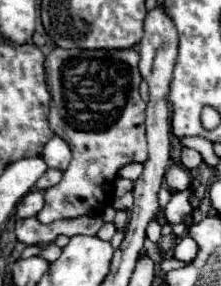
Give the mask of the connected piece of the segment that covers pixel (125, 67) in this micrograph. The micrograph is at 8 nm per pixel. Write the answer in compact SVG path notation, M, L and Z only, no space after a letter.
M52 49L44 61L46 69L46 85L52 95L50 107L50 127L62 137L72 151L72 161L62 175L62 181L52 189L44 191L44 207L36 215L40 223L52 223L56 219L72 219L80 215L102 215L102 211L112 201L112 183L116 173L132 163L148 159L148 145L144 133L144 111L146 103L140 97L138 85L142 81L138 71L138 51L84 51L84 49Z

